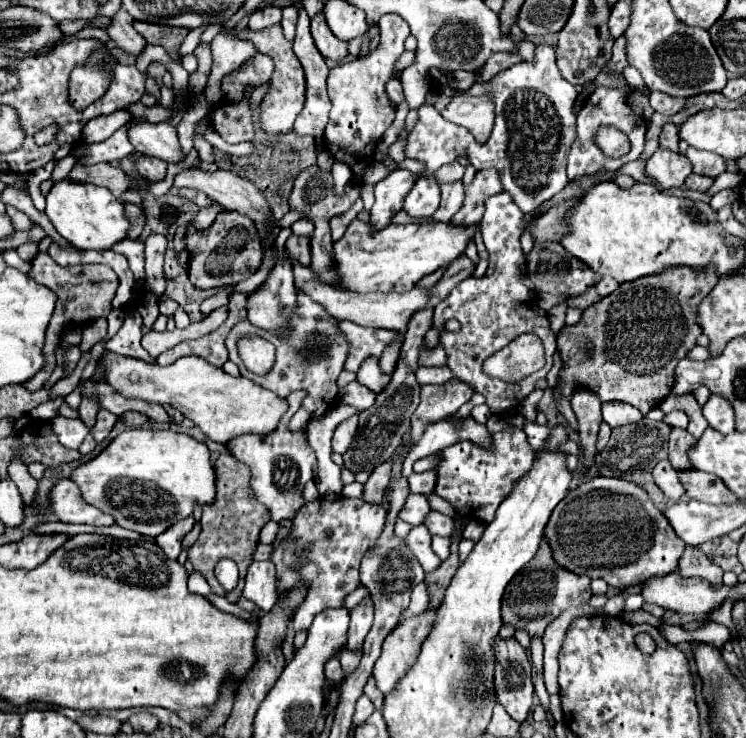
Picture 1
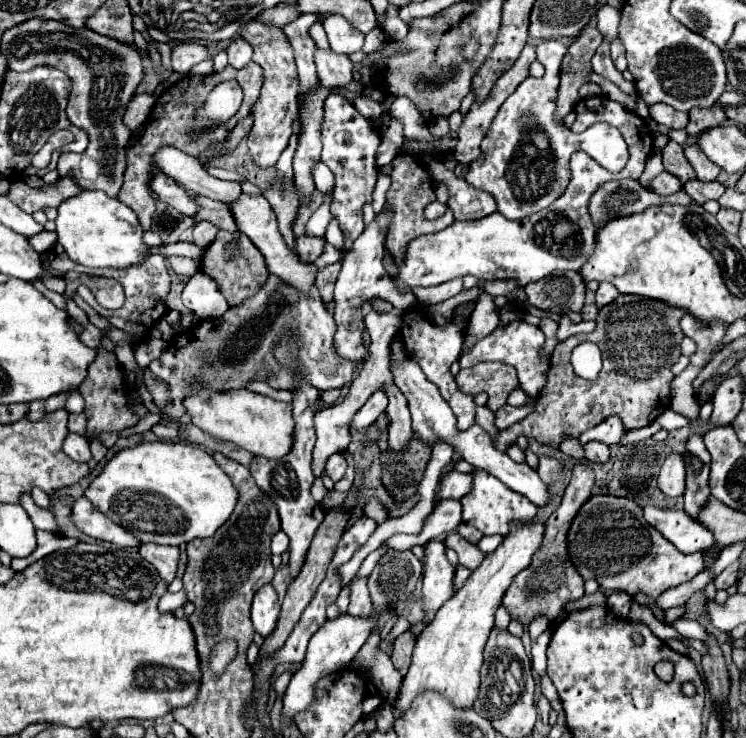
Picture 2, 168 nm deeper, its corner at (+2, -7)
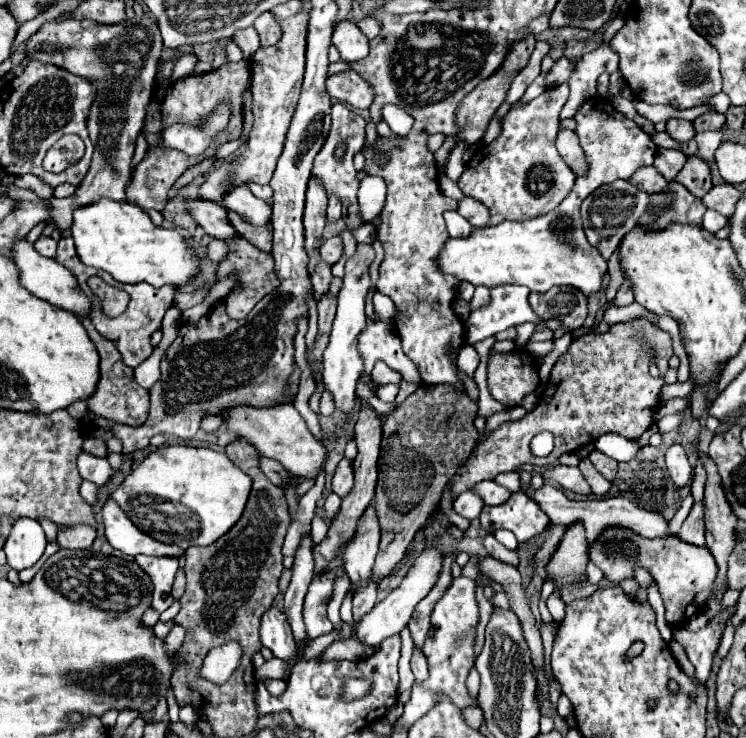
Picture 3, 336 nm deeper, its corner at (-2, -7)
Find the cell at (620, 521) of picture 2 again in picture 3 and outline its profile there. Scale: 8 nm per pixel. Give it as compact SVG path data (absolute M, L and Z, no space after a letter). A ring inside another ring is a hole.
M608 528L602 532L600 540L592 546L590 558L614 584L618 584L622 578L630 578L634 574L634 566L646 568L656 580L666 606L666 622L670 626L682 626L692 614L700 612L700 606L714 594L714 582L718 576L716 560L708 548L684 544L682 540L676 540L676 536L648 540L628 532L626 528ZM700 594L704 594L704 602L698 602Z

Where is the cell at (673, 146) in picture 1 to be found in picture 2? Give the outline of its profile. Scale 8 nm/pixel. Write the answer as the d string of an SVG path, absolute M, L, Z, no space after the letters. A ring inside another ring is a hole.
M668 140L668 144L662 148L662 164L664 164L664 170L672 172L682 182L696 178L696 174L692 172L692 166L684 158L682 146L676 144L676 142L672 142L672 140Z

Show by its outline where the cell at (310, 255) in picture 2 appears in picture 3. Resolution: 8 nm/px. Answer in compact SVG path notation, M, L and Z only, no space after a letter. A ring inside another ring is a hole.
M336 236L336 238L330 238L330 240L324 240L324 244L320 246L320 254L324 256L324 260L328 264L336 264L342 256L344 248L342 248L342 238Z

